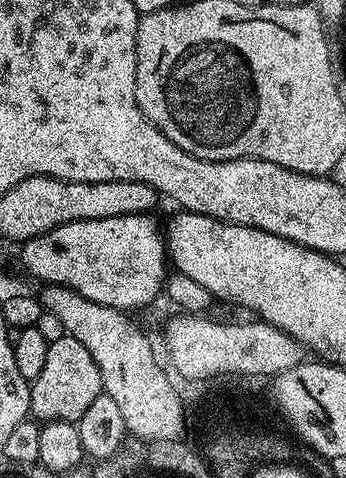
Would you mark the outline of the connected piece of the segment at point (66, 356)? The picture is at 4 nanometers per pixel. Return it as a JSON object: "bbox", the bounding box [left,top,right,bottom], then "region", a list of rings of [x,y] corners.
{"bbox":[29,335,102,423],"region":[[[66,335],[61,339],[49,343],[47,347],[47,360],[43,363],[43,371],[31,382],[29,387],[29,411],[38,422],[46,421],[71,421],[77,423],[87,407],[91,406],[95,397],[102,392],[99,367],[95,365],[95,359],[79,339]]]}

